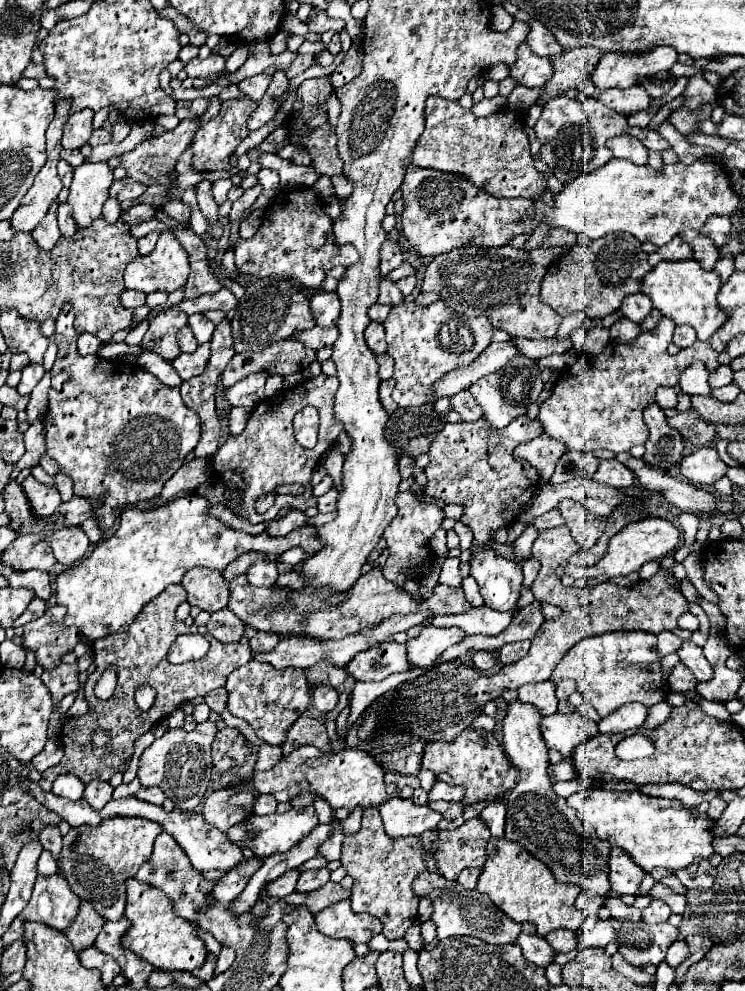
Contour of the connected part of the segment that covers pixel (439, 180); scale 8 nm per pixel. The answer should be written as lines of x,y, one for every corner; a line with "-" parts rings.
409,166
405,172
405,180
401,184
403,192
403,214
401,214
401,234
415,248
419,256
437,256
441,252
449,252
459,246
507,246
519,234
531,234
533,224
529,224
529,216
533,216
533,200
527,198
495,198
481,192
475,184
469,184
469,178
455,176
451,172
441,170
423,170
417,166

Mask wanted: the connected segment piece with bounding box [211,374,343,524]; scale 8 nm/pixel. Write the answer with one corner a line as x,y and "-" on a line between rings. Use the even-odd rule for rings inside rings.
319,374
313,380
307,380
305,390
301,384
295,388
283,390
273,398
261,402
251,412
247,426
239,436
229,436
225,444
219,446
219,450
211,458
213,478
225,484
225,492
235,492
239,496
239,508
233,510
239,518
245,518
251,524
265,522
267,516
259,516
253,508
259,496
275,492
275,486
279,484
301,484
305,488
309,486
313,468
323,462
325,454
337,444
337,436
343,430
341,422
337,422
333,414
335,392
337,392
337,378
329,378
325,374
-
305,406
315,406
321,416
319,440
313,450
301,448
293,436
293,418

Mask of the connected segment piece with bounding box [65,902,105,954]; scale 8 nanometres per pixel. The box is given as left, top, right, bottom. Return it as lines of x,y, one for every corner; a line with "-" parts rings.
81,902
79,908
79,916
75,918
75,922
65,930
67,938
73,944
73,950
79,954
85,948
93,946
95,936
99,934
99,928
105,924
105,920
93,910
93,906
89,906
87,902

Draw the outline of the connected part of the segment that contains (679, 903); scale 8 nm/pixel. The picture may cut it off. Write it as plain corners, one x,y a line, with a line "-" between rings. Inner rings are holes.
657,882
657,884
651,888
649,896
651,896
651,898
659,898
659,900
663,900
663,902
671,908
671,912
675,912
675,914
683,914
685,904
687,904
687,900
685,900
683,894
673,892
671,888
663,886
661,882

